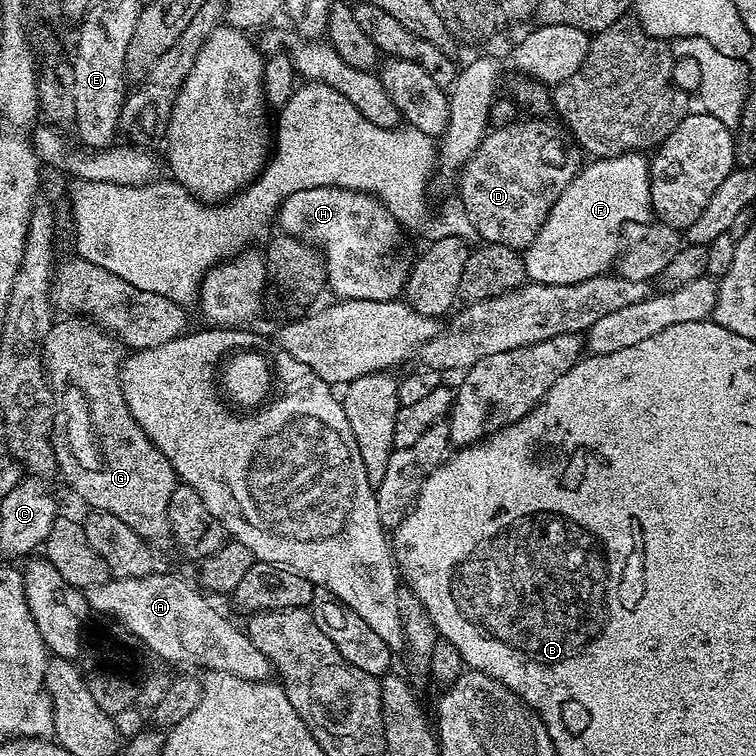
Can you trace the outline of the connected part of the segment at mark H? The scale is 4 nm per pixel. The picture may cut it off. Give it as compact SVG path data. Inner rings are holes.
M318 186L314 190L298 190L286 201L288 208L280 208L284 211L284 224L279 231L319 248L333 297L394 300L403 293L410 264L396 253L402 224L377 196L338 186Z

